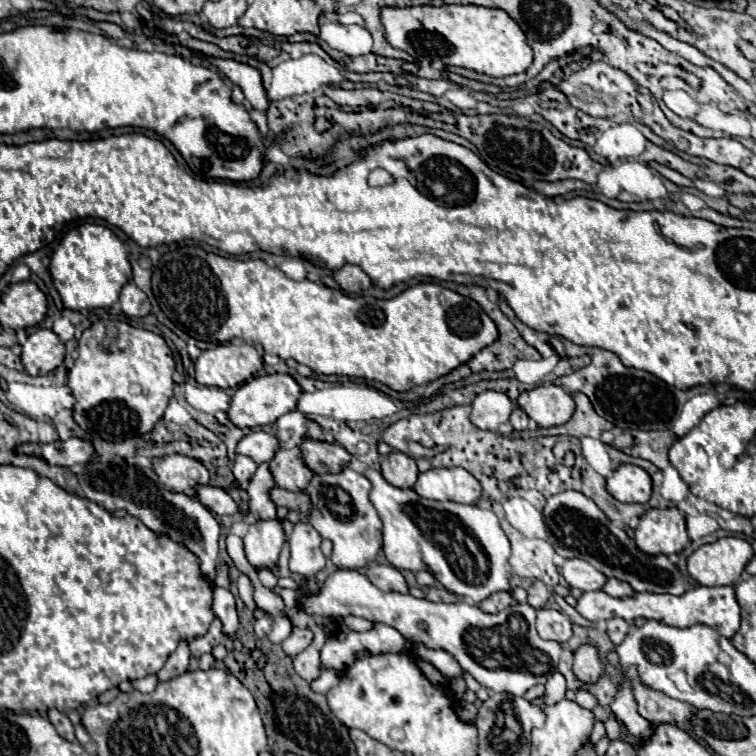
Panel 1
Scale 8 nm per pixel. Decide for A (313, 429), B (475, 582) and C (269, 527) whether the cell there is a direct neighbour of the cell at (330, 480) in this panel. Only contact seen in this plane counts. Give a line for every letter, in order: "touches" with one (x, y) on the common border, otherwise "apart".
A: apart
B: touches (375, 508)
C: apart

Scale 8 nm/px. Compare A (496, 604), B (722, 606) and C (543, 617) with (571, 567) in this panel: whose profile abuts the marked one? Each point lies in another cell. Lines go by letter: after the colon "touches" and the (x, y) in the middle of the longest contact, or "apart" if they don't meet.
A: apart
B: touches (591, 590)
C: apart

